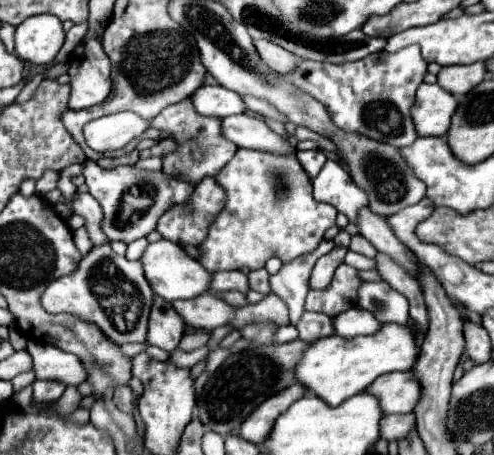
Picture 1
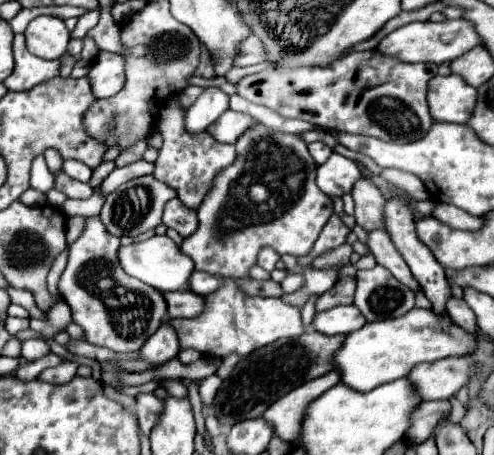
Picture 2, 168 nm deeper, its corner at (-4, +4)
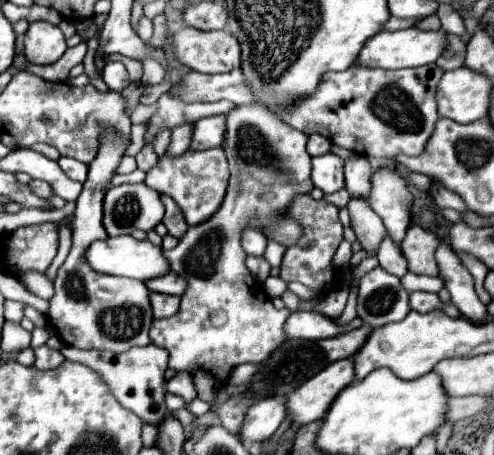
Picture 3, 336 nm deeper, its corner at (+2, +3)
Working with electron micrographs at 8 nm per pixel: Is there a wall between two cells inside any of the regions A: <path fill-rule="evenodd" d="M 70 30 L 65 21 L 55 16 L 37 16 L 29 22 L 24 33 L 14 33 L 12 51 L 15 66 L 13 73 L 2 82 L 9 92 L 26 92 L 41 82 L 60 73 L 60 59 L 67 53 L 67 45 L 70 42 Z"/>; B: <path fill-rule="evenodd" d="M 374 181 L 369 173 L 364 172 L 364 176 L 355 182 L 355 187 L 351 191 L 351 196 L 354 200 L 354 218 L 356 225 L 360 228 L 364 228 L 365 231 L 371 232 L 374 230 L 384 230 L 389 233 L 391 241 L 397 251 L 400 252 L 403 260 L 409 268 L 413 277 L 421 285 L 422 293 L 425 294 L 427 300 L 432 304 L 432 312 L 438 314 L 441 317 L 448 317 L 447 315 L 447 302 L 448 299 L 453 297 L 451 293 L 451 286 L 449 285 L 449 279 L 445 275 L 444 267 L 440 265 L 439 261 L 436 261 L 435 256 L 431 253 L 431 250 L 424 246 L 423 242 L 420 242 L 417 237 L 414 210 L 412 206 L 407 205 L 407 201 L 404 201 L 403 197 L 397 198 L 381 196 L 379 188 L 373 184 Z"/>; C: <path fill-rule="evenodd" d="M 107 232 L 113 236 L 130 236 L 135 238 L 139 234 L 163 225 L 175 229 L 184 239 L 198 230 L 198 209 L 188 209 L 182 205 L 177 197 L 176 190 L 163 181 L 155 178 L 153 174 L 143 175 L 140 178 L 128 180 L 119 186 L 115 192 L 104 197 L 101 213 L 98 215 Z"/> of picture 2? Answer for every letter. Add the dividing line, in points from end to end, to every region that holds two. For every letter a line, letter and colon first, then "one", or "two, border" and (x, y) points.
A: two, border (24, 33), (25, 47), (34, 55), (45, 59), (59, 59)
B: two, border (388, 198), (384, 203), (383, 211), (383, 222), (386, 230)
C: two, border (176, 197), (173, 197), (163, 207), (162, 222)

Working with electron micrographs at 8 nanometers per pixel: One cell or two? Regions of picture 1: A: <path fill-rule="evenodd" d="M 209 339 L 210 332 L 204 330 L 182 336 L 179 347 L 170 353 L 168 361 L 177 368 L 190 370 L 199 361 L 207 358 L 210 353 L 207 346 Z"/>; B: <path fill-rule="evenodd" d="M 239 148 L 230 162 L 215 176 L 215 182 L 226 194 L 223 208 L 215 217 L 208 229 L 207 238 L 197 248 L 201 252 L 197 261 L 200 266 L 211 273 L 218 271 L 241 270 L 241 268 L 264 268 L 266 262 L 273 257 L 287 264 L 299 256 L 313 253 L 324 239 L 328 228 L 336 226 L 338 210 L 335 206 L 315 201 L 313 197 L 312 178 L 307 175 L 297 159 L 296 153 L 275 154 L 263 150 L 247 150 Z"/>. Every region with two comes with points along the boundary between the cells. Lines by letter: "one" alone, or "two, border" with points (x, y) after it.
A: two, border (206, 345), (190, 351), (178, 348)
B: one

